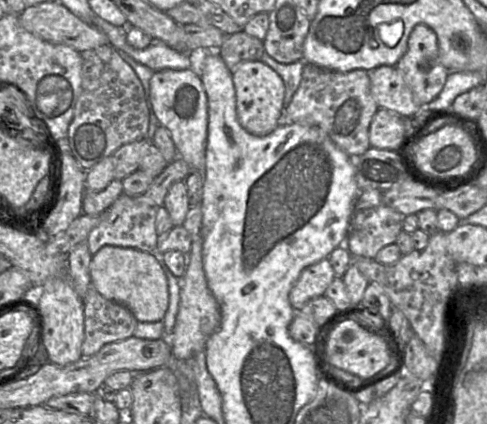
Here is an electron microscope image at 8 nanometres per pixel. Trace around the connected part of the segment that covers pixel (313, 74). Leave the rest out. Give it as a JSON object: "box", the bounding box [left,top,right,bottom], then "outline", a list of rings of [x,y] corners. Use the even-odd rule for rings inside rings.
{"box":[279,63,378,158],"outline":[[[305,63],[299,87],[289,105],[285,109],[283,106],[279,126],[302,124],[317,127],[351,158],[358,158],[371,147],[369,128],[378,109],[367,71],[337,72]]]}

